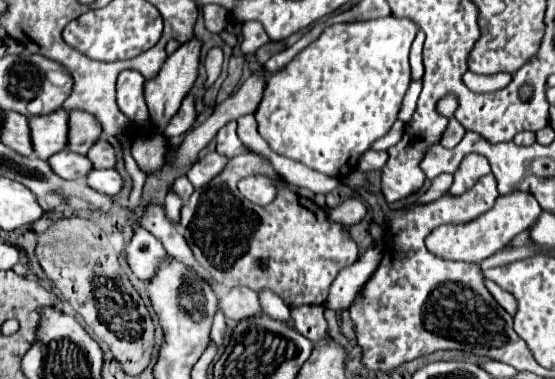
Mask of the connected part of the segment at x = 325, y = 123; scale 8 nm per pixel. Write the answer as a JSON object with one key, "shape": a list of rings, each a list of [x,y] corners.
{"shape":[[[378,17],[370,21],[354,21],[330,25],[324,33],[306,49],[302,49],[284,69],[276,73],[264,71],[264,65],[256,61],[256,51],[268,43],[268,35],[262,23],[247,21],[242,25],[240,49],[254,75],[264,77],[264,95],[256,109],[258,133],[278,155],[294,159],[318,173],[342,179],[356,169],[360,155],[370,149],[370,143],[380,139],[390,131],[398,119],[402,97],[410,85],[410,65],[408,55],[412,41],[420,27],[406,17]]]}

